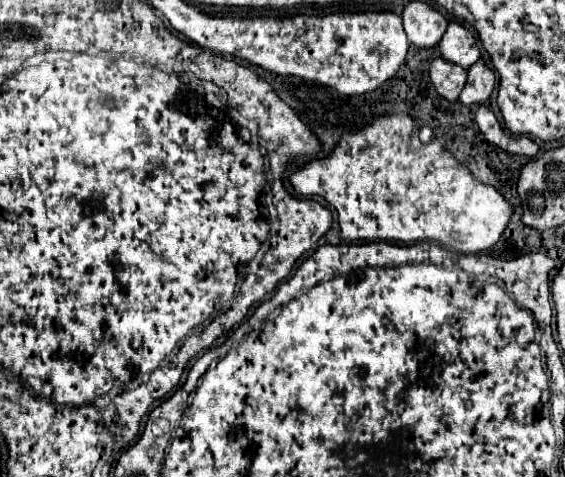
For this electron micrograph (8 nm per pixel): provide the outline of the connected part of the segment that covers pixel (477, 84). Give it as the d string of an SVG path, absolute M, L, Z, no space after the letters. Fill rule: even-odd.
M478 60L470 70L468 70L468 82L460 94L460 102L466 106L474 106L474 104L484 104L496 84L496 76L494 72L482 62Z

